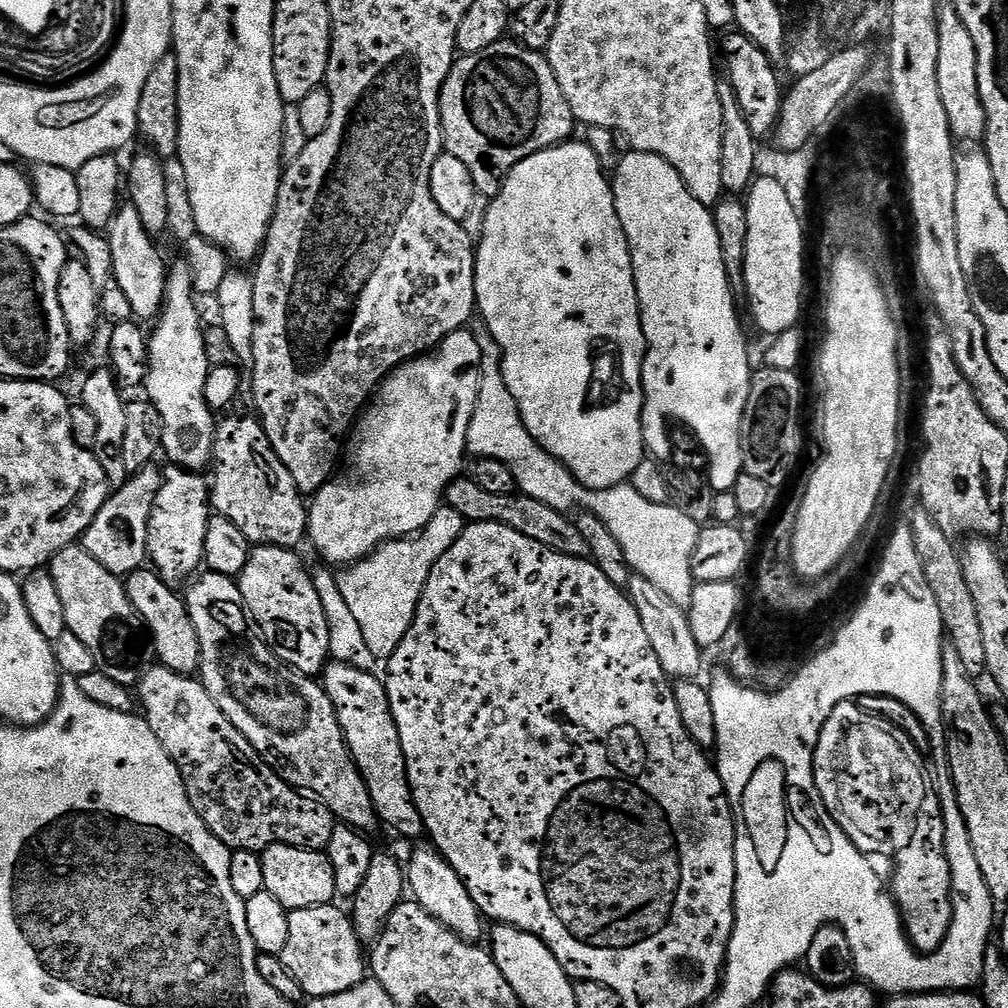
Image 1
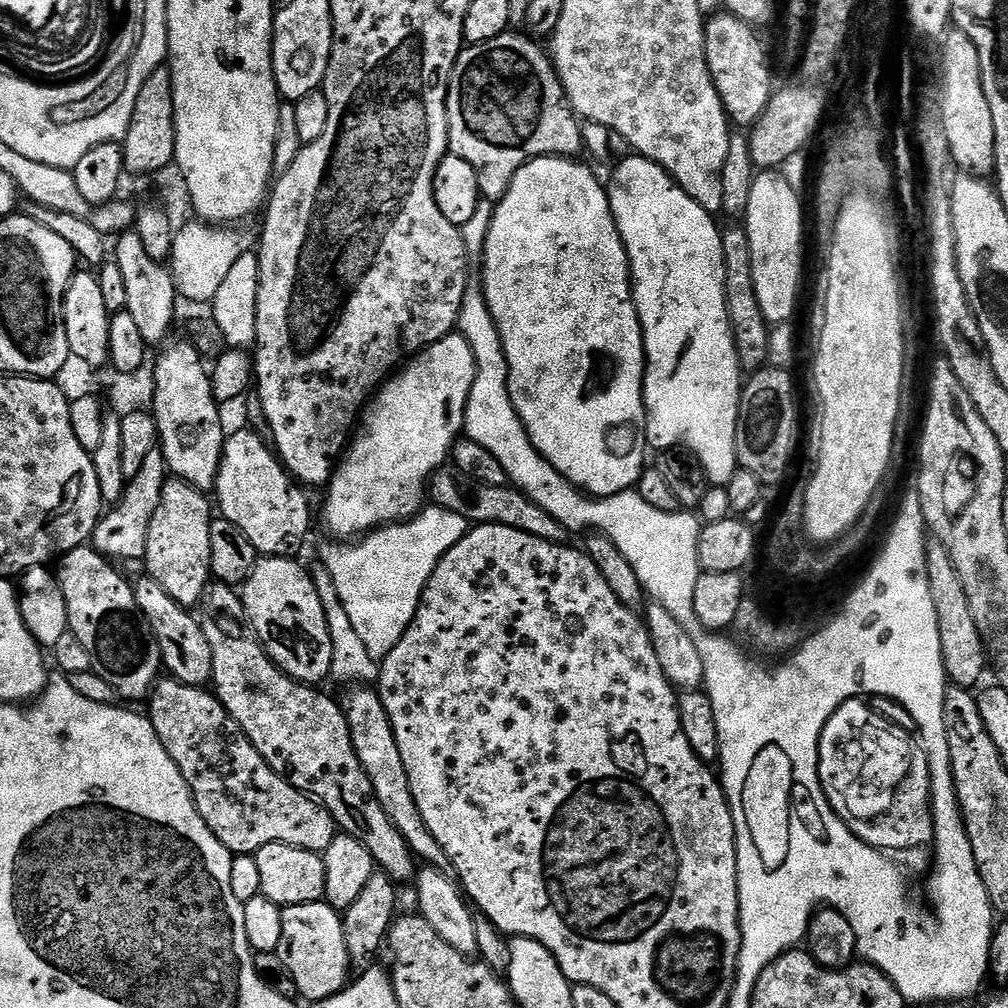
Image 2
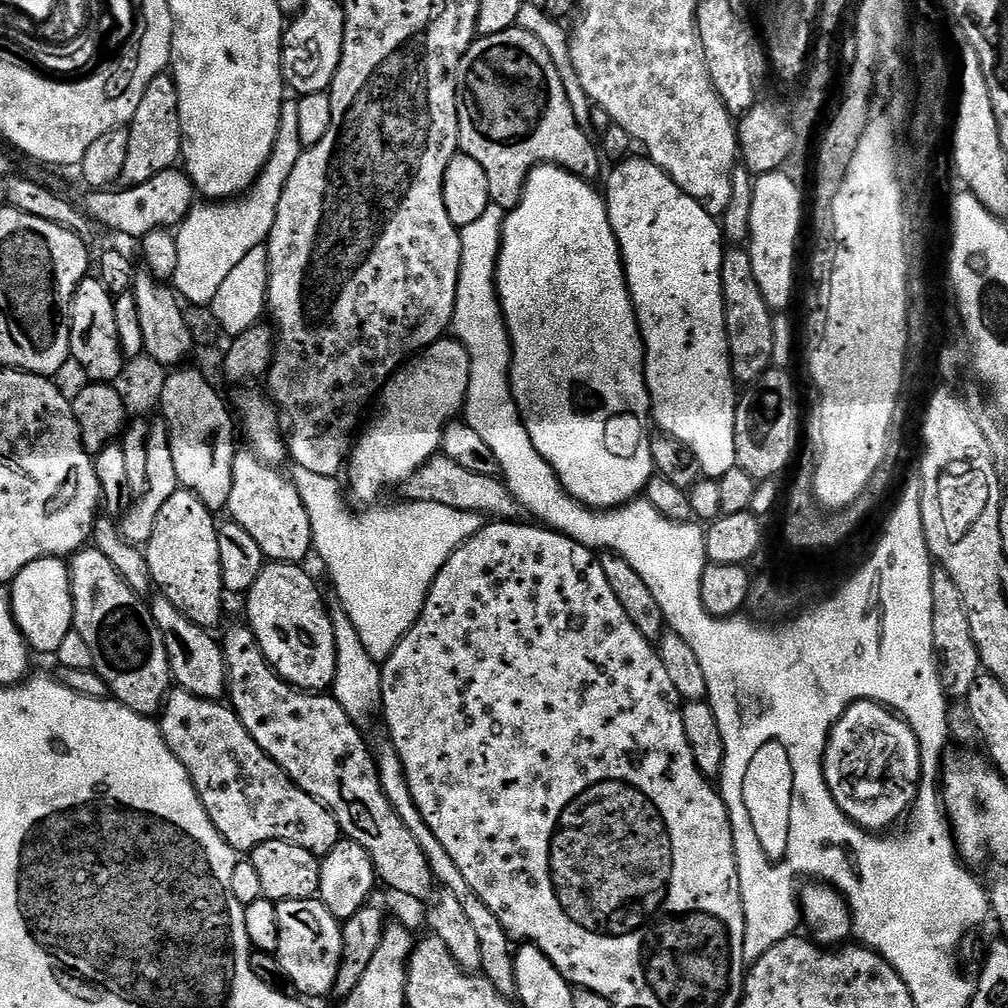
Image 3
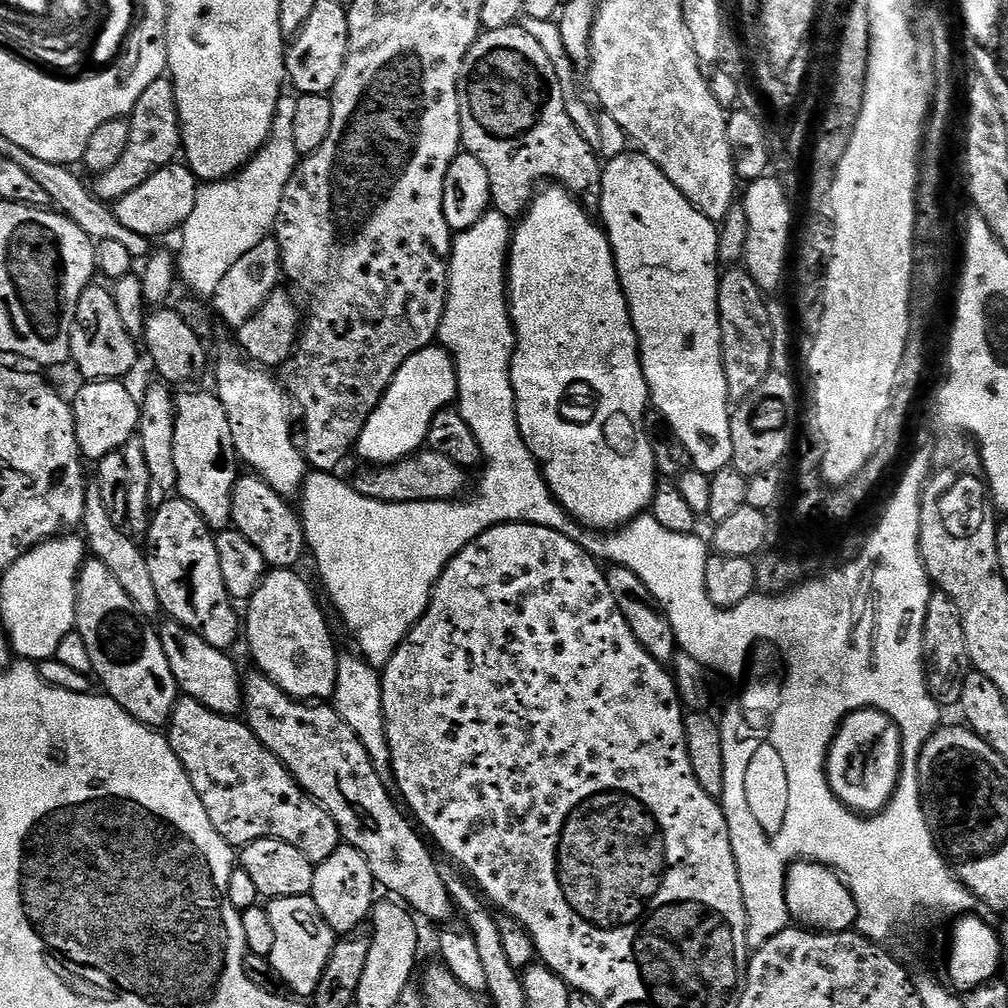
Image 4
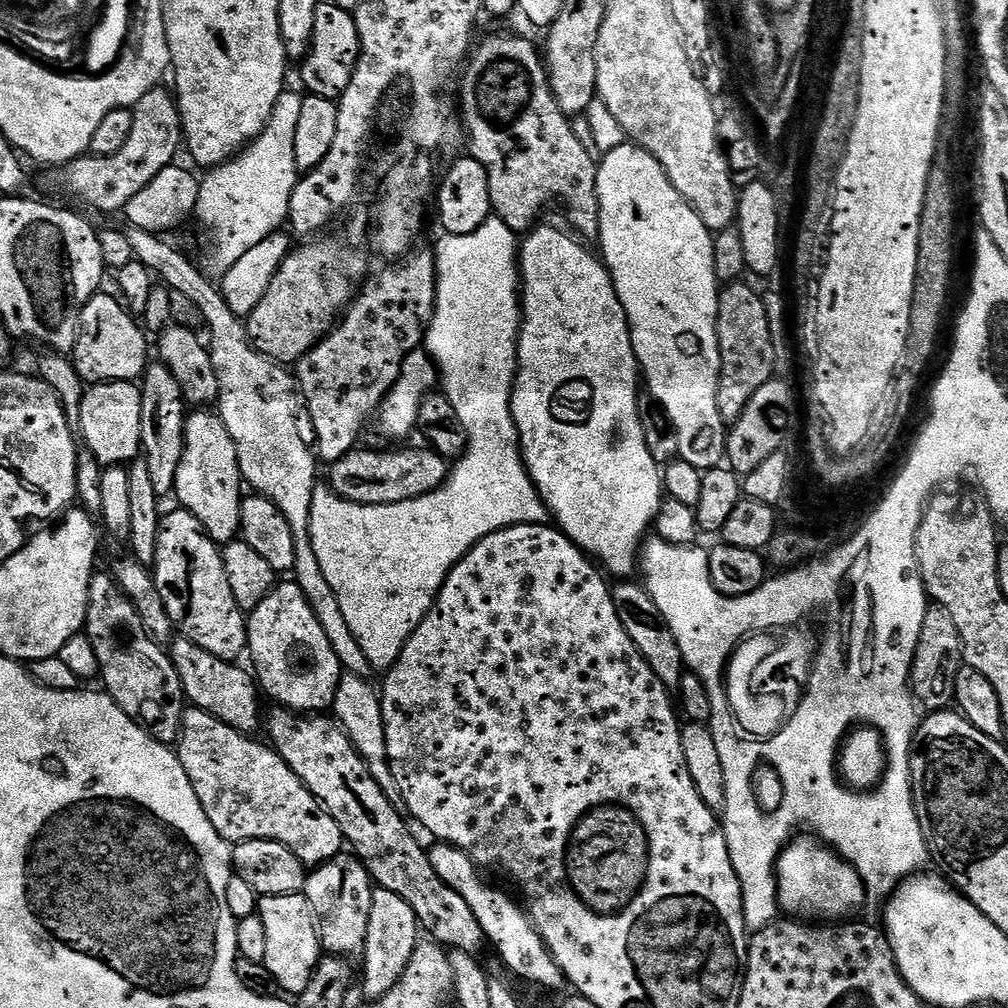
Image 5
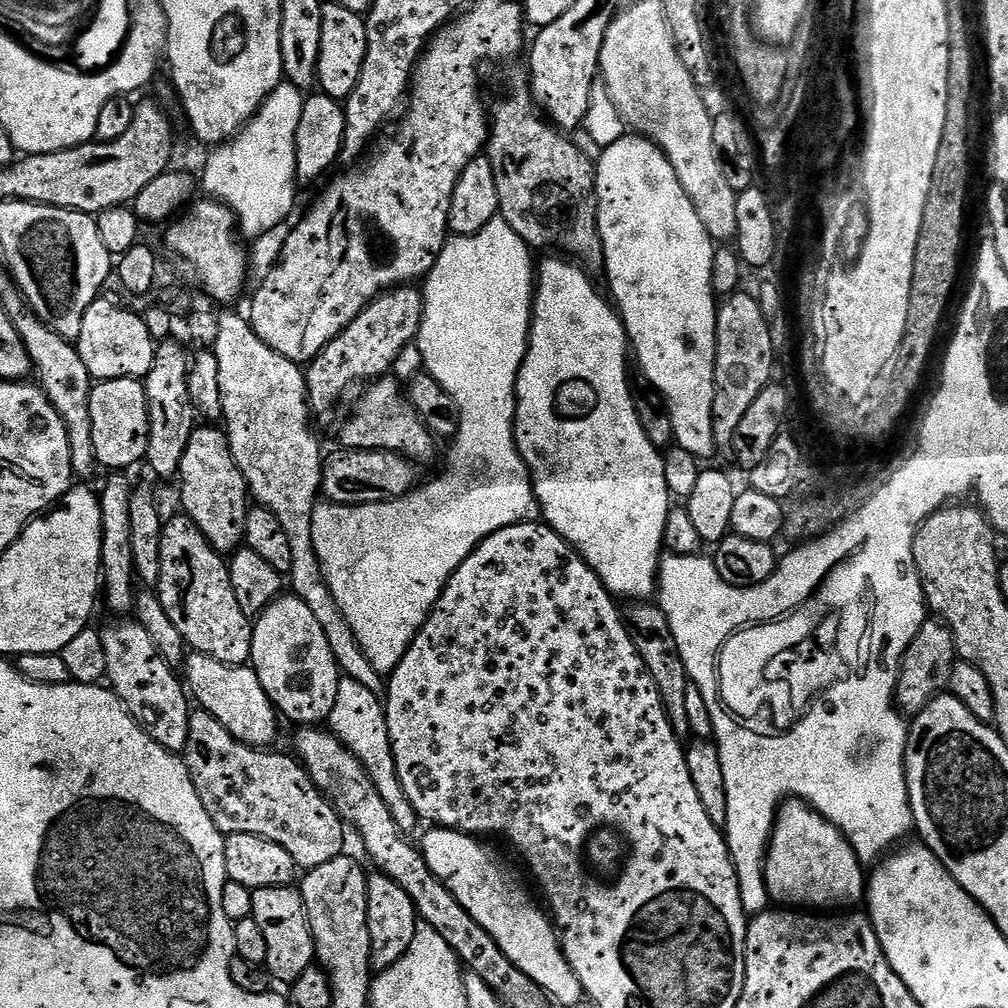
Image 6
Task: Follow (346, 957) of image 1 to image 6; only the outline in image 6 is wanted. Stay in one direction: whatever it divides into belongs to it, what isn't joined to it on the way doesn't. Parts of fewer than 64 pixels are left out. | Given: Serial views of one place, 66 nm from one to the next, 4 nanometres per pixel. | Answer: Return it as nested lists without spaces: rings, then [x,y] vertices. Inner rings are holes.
[[[295,887],[255,889],[252,893],[251,919],[258,922],[266,938],[266,968],[273,981],[297,980],[302,970],[313,967],[316,951],[312,945],[304,900]]]

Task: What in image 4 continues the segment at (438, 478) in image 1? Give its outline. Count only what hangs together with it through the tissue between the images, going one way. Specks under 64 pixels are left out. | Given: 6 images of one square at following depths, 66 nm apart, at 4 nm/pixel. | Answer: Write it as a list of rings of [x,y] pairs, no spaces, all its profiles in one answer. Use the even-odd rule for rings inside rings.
[[[442,346],[418,350],[406,362],[402,370],[394,374],[386,394],[370,414],[362,434],[356,439],[355,455],[372,466],[397,464],[407,456],[425,447],[434,414],[449,407],[457,399],[456,362]]]

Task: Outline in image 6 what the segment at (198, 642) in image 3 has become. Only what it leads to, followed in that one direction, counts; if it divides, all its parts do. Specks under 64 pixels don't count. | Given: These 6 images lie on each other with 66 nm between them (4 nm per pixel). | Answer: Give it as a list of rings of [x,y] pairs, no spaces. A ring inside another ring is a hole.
[[[189,651],[184,658],[182,676],[191,699],[195,703],[197,700],[203,711],[222,722],[222,726],[238,743],[261,750],[271,749],[275,745],[272,743],[276,740],[278,713],[266,690],[262,690],[262,682],[258,682],[258,674],[252,667],[223,664],[201,652]]]

